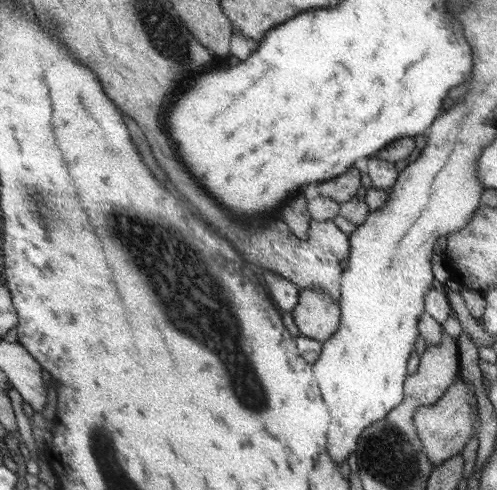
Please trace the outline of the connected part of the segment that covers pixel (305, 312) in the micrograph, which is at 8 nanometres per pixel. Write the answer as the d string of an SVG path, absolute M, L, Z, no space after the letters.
M302 288L298 304L291 310L300 335L324 343L339 330L342 306L321 288Z

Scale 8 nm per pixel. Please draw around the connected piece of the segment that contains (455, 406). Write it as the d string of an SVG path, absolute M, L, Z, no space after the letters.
M463 380L462 383L453 384L453 386L447 391L447 395L438 400L436 404L419 408L415 413L415 428L418 430L420 440L423 440L424 448L427 449L427 454L431 458L432 464L440 466L444 461L451 459L453 456L460 455L470 438L478 436L480 418L476 420L470 409L472 408L472 406L470 406L470 402L474 399L476 399L476 396L472 398L468 397L467 383Z

